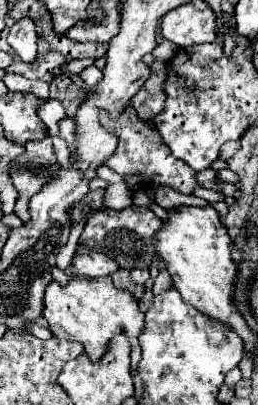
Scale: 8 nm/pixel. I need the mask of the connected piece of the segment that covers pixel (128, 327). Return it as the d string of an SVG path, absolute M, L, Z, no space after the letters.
M71 277L69 285L61 287L57 281L51 281L45 291L45 309L43 317L49 321L51 331L55 337L79 341L89 359L97 363L105 349L115 335L139 337L141 327L145 325L145 313L139 311L139 301L129 295L129 291L121 291L113 285L111 277L97 277L97 279L83 279Z

